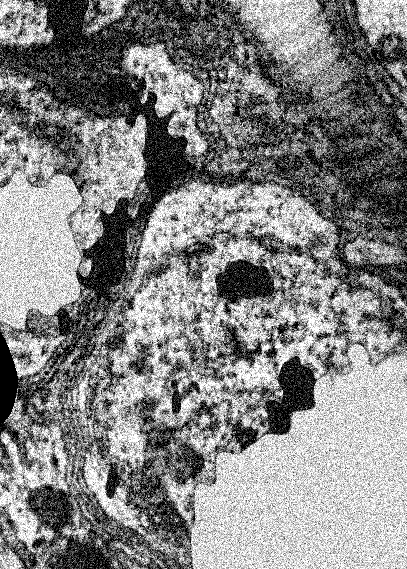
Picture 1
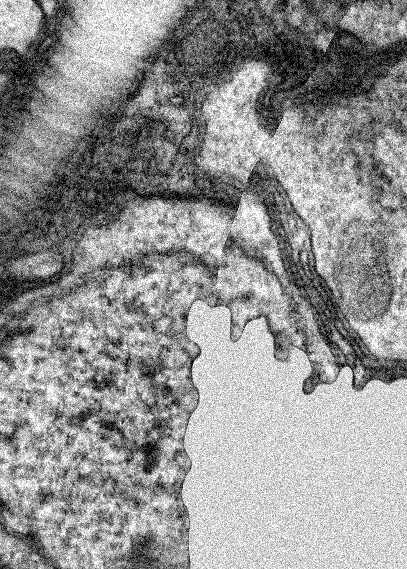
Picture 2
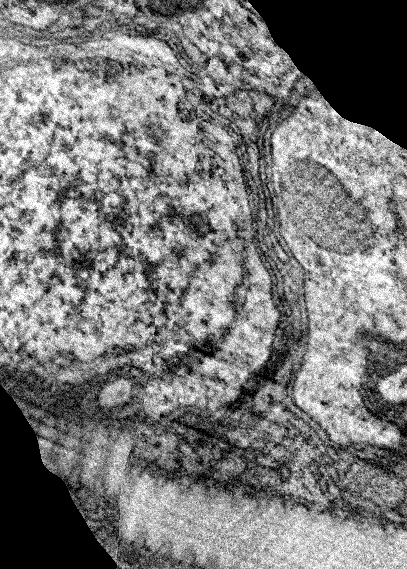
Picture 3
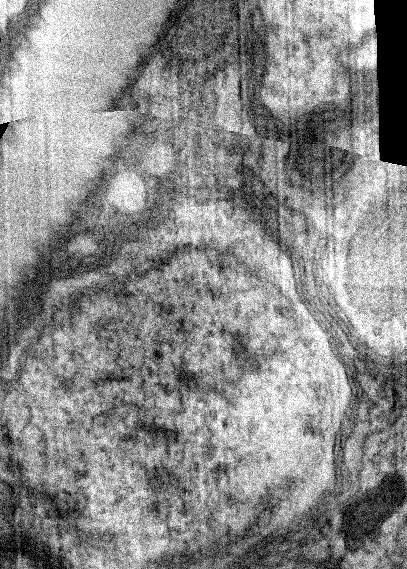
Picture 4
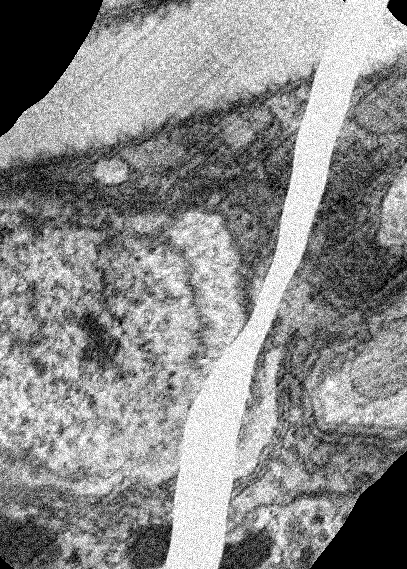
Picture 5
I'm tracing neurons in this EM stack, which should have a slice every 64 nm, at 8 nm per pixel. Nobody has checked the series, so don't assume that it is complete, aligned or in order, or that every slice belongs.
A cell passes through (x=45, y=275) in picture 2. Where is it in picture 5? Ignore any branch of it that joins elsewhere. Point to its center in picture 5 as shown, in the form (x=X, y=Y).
(x=111, y=172)

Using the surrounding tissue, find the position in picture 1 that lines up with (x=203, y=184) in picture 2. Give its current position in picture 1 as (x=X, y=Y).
(x=196, y=170)

